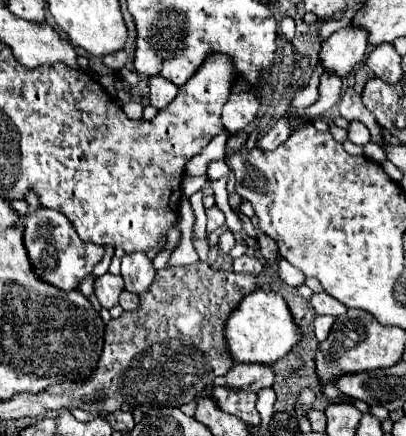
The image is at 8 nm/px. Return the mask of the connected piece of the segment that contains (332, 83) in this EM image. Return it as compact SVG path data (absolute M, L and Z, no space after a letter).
M327 72L321 74L319 94L321 94L321 98L313 106L301 110L301 114L315 118L315 116L321 116L325 110L333 108L341 98L341 78L335 74L327 74Z

